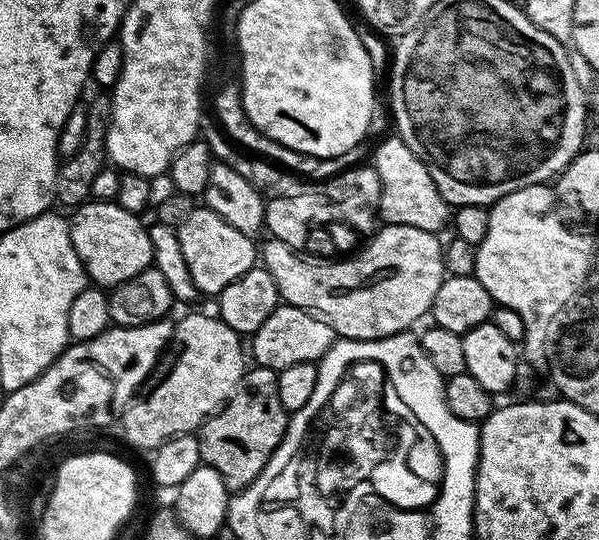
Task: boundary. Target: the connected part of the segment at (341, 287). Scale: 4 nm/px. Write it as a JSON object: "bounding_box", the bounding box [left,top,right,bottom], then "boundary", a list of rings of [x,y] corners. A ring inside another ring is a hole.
{"bounding_box":[259,223,447,339],"boundary":[[[394,223],[382,226],[382,231],[378,230],[376,234],[369,240],[370,243],[362,249],[361,252],[358,250],[356,253],[350,254],[348,257],[341,257],[338,263],[328,263],[325,259],[308,259],[305,255],[299,255],[293,247],[285,244],[283,241],[277,238],[266,238],[266,243],[263,242],[259,247],[259,259],[260,262],[267,269],[267,273],[271,273],[272,279],[275,281],[277,286],[277,293],[282,304],[291,307],[302,307],[305,311],[312,311],[325,319],[329,324],[333,326],[334,332],[340,338],[343,339],[388,339],[390,335],[400,335],[410,330],[409,326],[412,323],[417,323],[421,318],[428,316],[433,309],[433,302],[435,301],[435,293],[439,293],[439,285],[447,274],[444,267],[443,243],[437,239],[438,236],[431,231],[424,231],[423,229],[415,229],[411,225],[395,225]]]}

